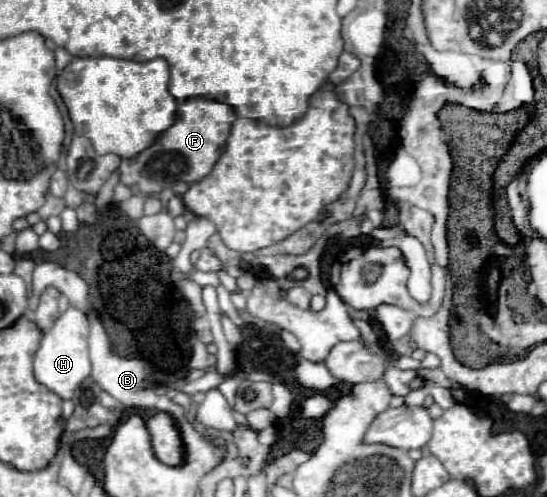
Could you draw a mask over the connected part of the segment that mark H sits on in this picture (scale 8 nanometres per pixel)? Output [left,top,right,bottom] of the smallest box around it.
[33,308,91,400]

